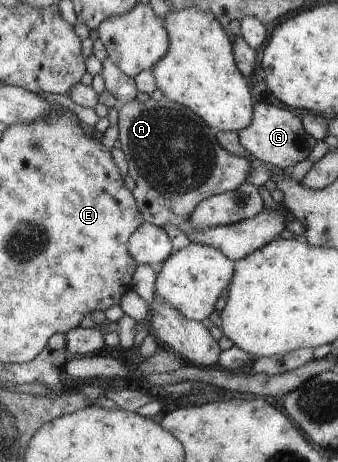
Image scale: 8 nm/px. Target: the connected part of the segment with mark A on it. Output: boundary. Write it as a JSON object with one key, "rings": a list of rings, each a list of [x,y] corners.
{"rings":[[[105,59],[102,65],[103,71],[100,75],[105,80],[103,81],[105,90],[123,103],[118,110],[118,140],[129,165],[128,175],[135,181],[133,194],[136,195],[136,202],[139,203],[140,210],[143,212],[144,222],[161,228],[165,225],[176,225],[179,228],[179,225],[187,221],[187,217],[191,218],[193,211],[201,201],[213,195],[238,190],[243,183],[247,183],[247,175],[251,173],[251,169],[262,164],[256,159],[251,161],[249,157],[241,157],[241,155],[233,155],[225,151],[224,147],[217,142],[216,131],[184,106],[168,101],[166,98],[162,98],[161,101],[150,98],[149,101],[139,103],[135,100],[139,91],[133,81],[134,78],[125,75],[111,59]]]}

